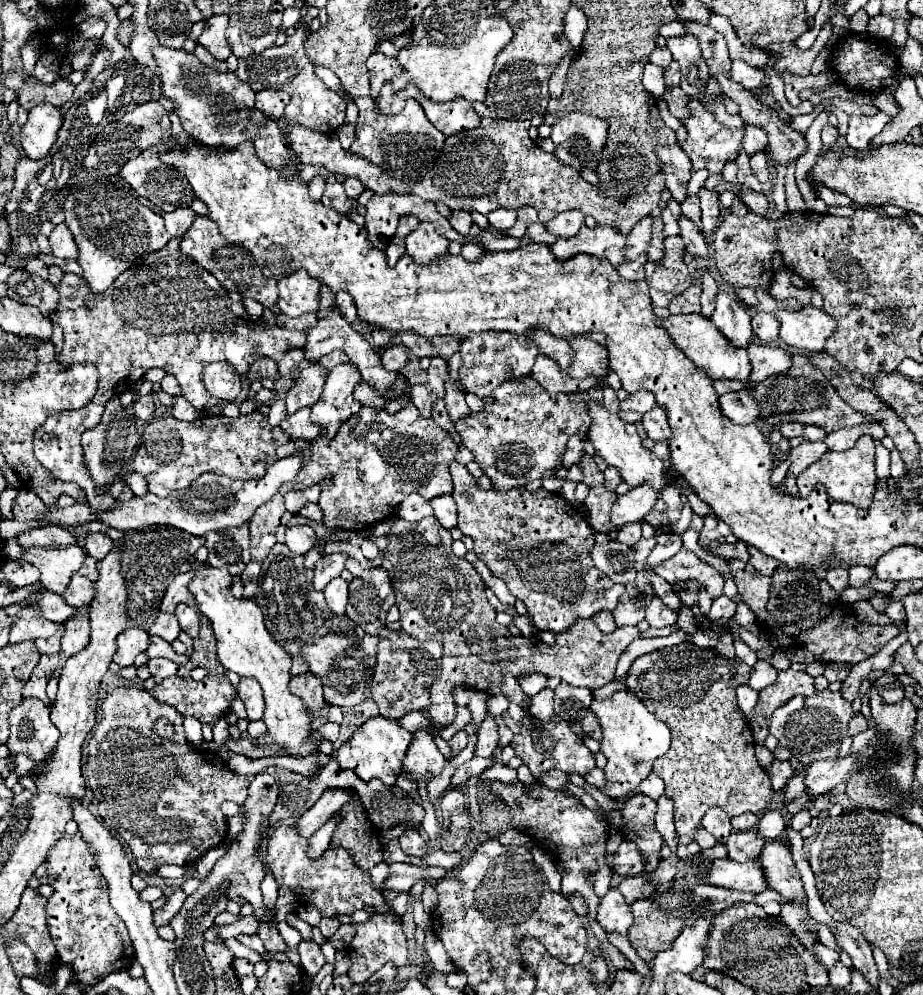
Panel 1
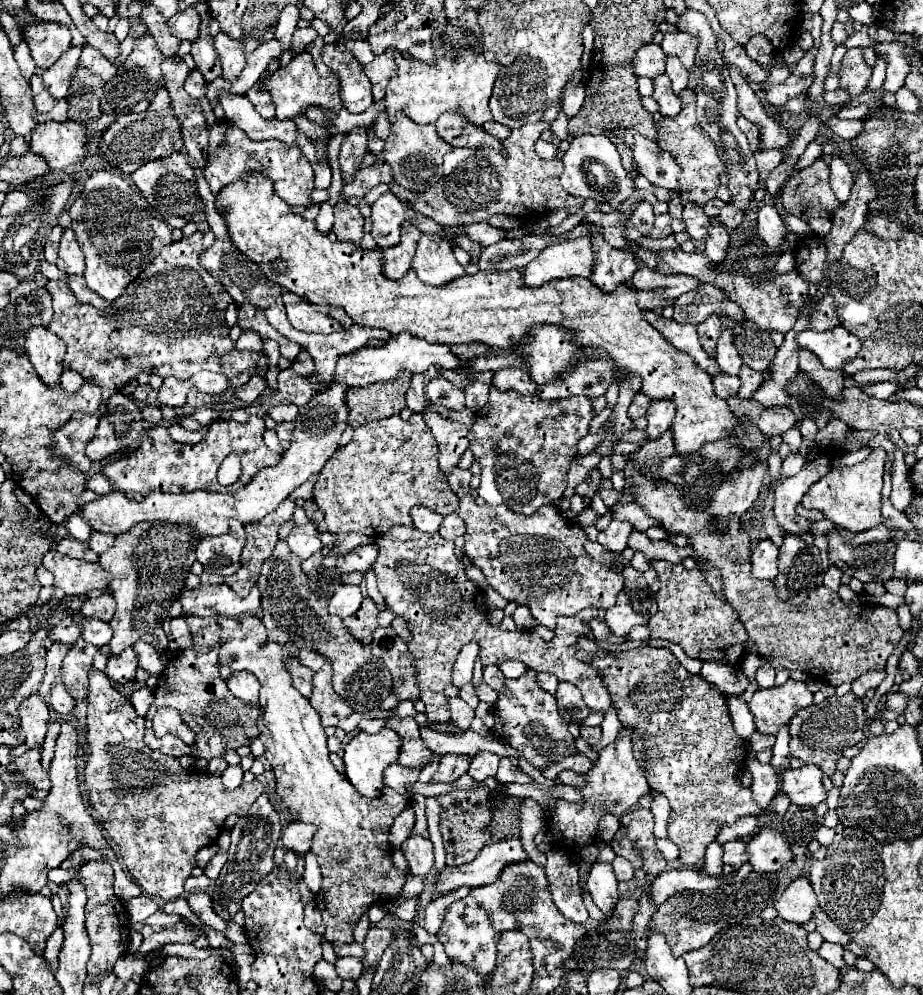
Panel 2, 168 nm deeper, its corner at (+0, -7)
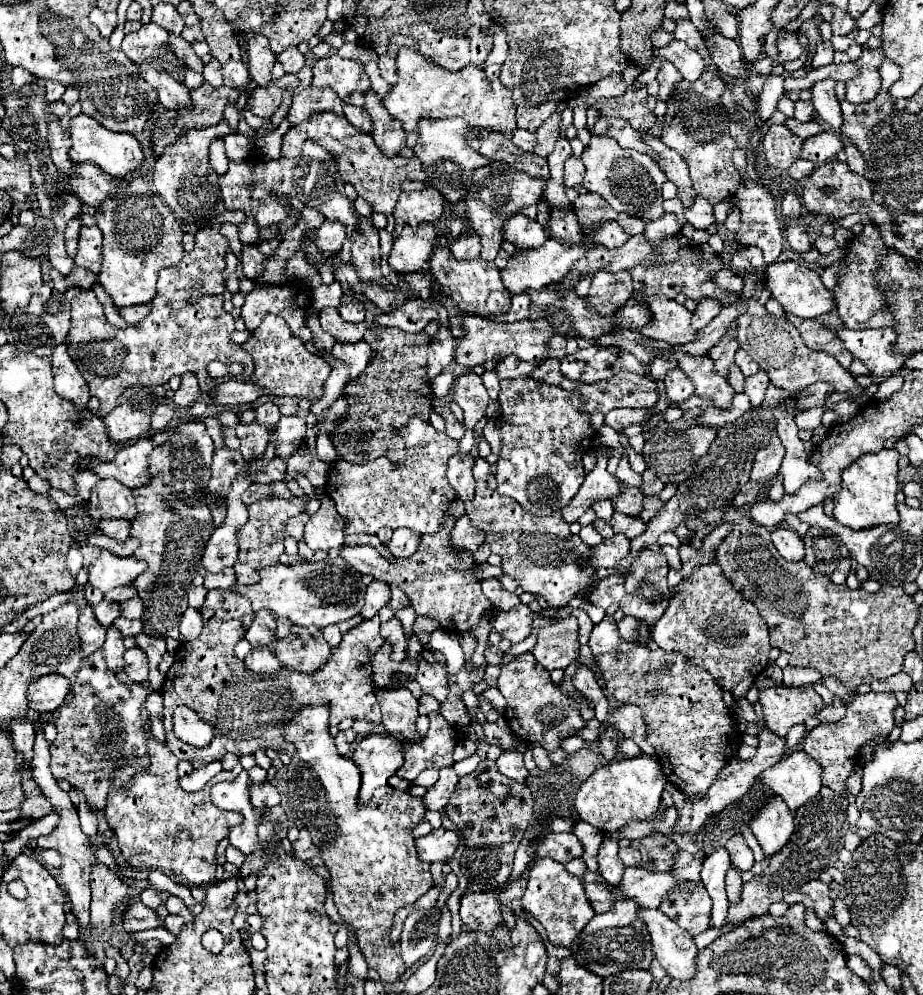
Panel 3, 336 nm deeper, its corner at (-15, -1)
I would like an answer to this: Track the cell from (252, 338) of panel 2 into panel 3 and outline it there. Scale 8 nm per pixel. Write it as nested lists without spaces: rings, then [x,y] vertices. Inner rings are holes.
[[[269,314],[261,322],[259,328],[255,328],[249,336],[249,340],[243,344],[253,356],[255,372],[251,380],[265,388],[265,394],[275,396],[309,396],[319,398],[323,394],[323,382],[327,380],[331,368],[323,360],[323,356],[310,353],[304,343],[293,335],[287,322],[281,316]]]

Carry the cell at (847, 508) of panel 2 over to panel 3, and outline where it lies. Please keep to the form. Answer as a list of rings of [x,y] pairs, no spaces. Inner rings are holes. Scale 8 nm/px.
[[[881,450],[875,454],[861,456],[851,464],[841,476],[841,490],[833,496],[833,518],[849,528],[871,528],[877,524],[897,524],[899,514],[895,508],[895,494],[899,490],[897,482],[897,450]]]

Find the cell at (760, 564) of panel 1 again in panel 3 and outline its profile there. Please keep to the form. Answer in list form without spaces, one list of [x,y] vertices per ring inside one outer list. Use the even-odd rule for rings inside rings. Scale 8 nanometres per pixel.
[[[777,528],[771,532],[771,542],[777,548],[777,552],[789,560],[789,562],[799,562],[805,558],[805,548],[801,538],[787,528]]]

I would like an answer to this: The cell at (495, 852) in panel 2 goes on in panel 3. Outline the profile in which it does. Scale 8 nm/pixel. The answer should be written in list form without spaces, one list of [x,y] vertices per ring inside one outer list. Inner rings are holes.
[[[549,834],[543,840],[539,840],[537,846],[537,858],[549,856],[561,864],[567,864],[569,860],[579,858],[583,854],[583,846],[575,834]]]

